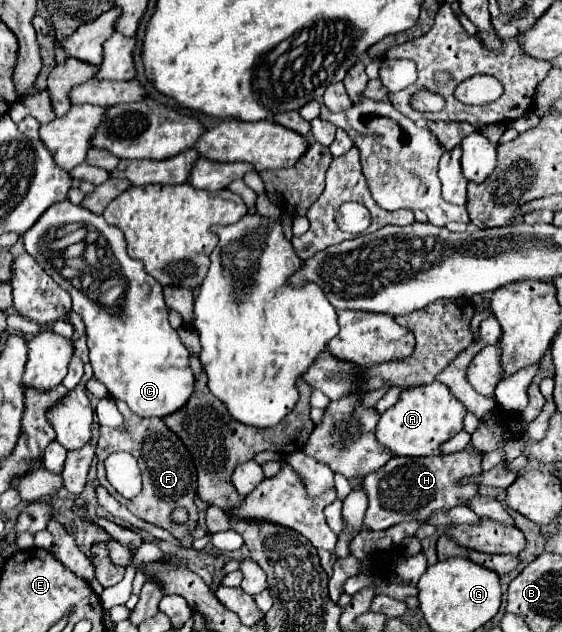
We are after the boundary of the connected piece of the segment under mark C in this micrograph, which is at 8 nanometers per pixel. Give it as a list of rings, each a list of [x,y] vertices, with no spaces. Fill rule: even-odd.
[[[69,200],[49,206],[45,214],[41,214],[39,222],[35,222],[25,234],[25,250],[39,262],[39,266],[61,286],[65,288],[73,298],[73,312],[77,312],[83,318],[85,330],[87,330],[87,346],[89,346],[89,362],[93,368],[93,374],[99,382],[103,382],[109,390],[109,394],[117,400],[127,402],[127,406],[141,418],[165,418],[177,410],[181,410],[195,386],[193,372],[189,368],[189,350],[179,340],[177,332],[167,322],[167,306],[163,302],[161,284],[145,272],[145,266],[141,260],[129,258],[125,250],[125,238],[121,236],[121,230],[109,226],[103,216],[93,214],[81,206],[71,204]],[[67,224],[87,224],[89,228],[97,228],[97,232],[107,240],[111,252],[115,252],[115,258],[121,266],[121,272],[127,278],[127,290],[113,306],[99,306],[95,300],[87,298],[81,290],[73,288],[55,268],[53,264],[43,258],[39,246],[43,236],[51,230],[59,230]]]

